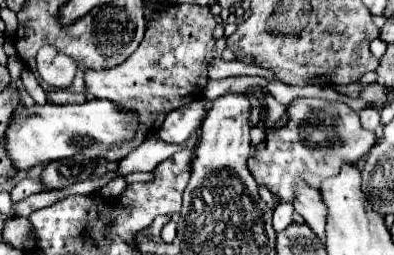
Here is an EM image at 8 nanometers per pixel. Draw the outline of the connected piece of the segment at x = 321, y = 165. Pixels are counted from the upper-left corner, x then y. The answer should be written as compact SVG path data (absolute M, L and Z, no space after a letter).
M298 98L288 108L288 124L282 128L270 128L266 132L266 146L252 146L248 170L256 178L258 186L266 186L280 202L294 202L296 182L306 182L312 188L320 188L326 178L340 172L344 164L358 162L376 142L374 132L360 126L358 114L344 102L326 102L320 98Z

